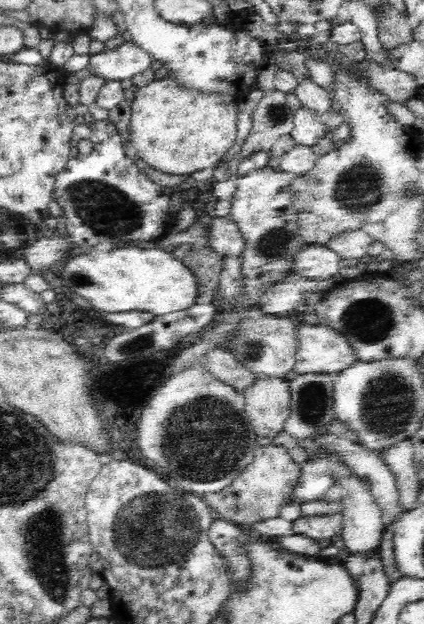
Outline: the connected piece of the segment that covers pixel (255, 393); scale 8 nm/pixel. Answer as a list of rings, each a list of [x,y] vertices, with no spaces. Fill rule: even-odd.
[[[273,377],[257,378],[243,394],[244,414],[255,434],[273,439],[284,431],[290,410],[288,380]]]

